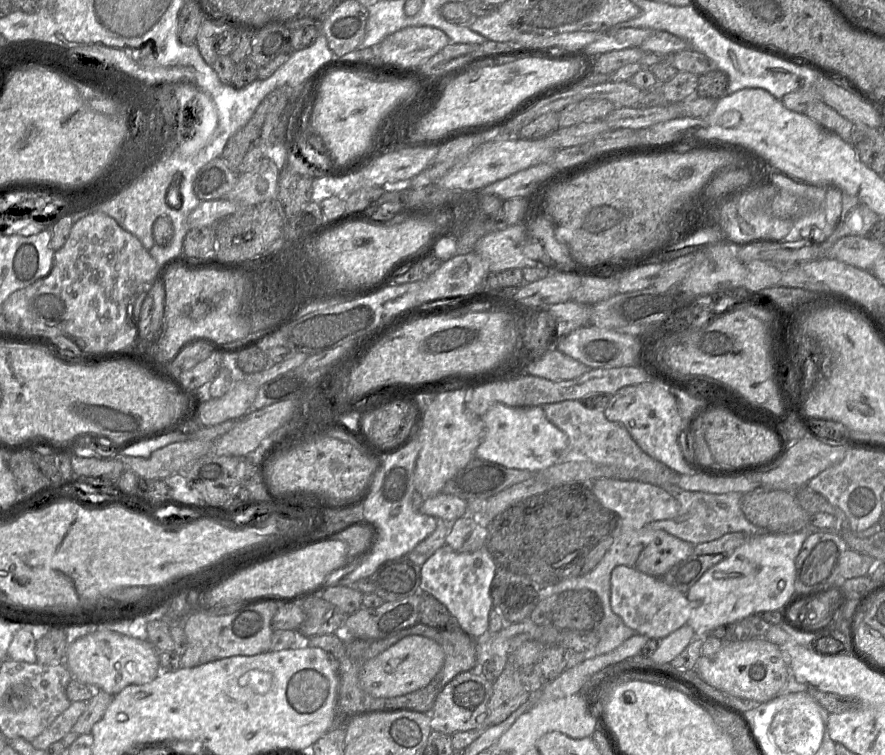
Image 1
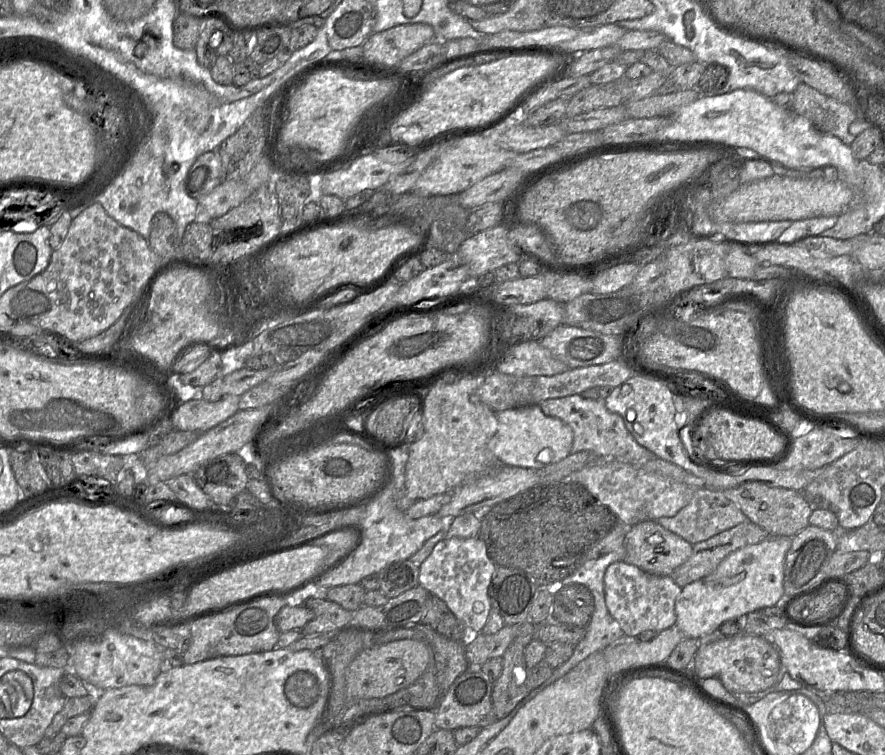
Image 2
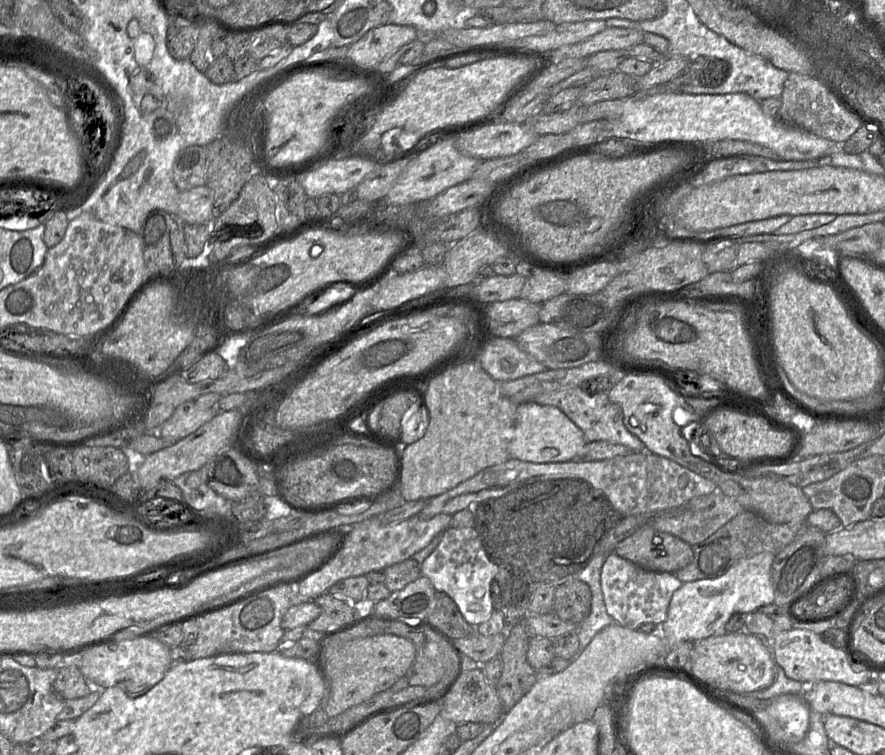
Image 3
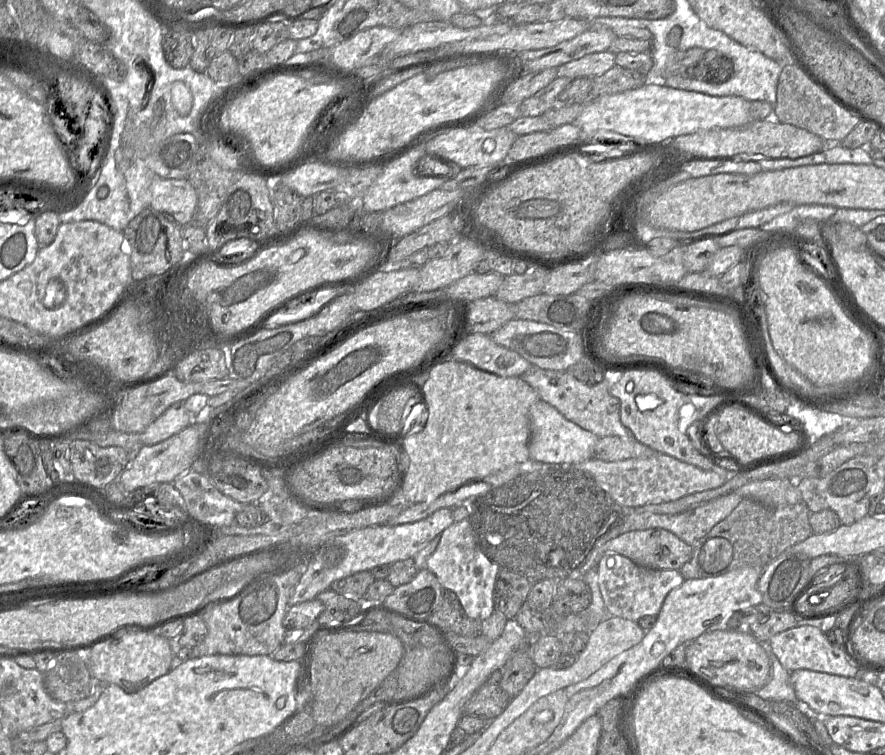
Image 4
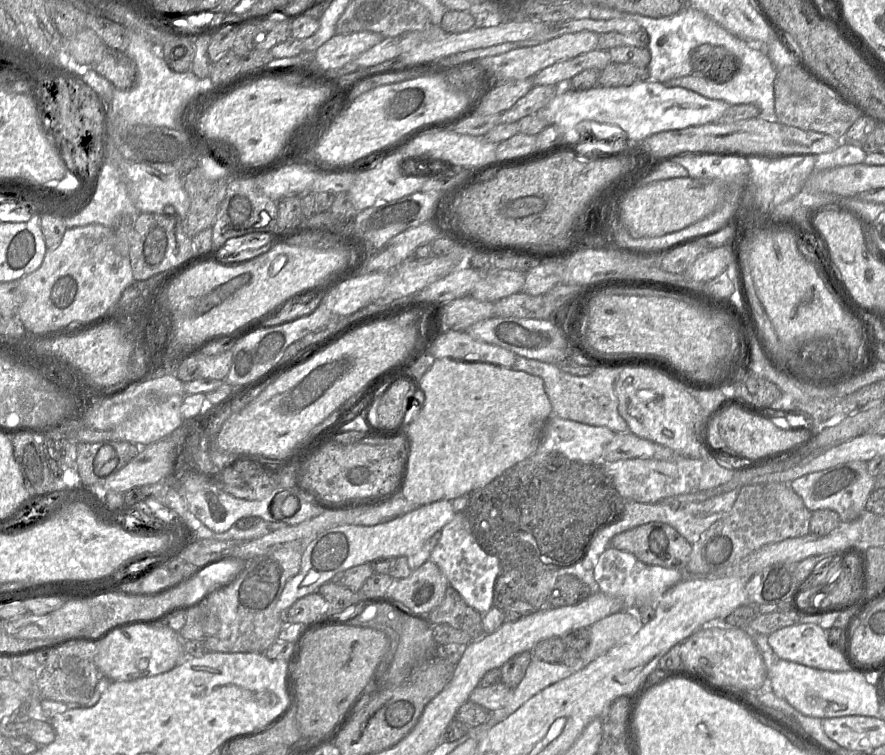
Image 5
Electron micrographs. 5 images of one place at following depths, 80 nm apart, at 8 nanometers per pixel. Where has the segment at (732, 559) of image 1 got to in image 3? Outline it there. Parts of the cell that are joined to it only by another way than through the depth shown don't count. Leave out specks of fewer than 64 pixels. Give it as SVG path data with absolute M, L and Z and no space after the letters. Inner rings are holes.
M762 552L739 560L721 576L683 583L671 597L665 621L657 625L667 640L667 653L681 642L697 642L721 633L734 613L751 613L773 603L771 566L775 555Z

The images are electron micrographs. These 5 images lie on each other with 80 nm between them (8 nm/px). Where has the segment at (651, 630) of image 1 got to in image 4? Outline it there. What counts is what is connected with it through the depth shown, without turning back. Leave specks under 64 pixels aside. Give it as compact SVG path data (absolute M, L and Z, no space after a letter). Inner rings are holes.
M606 552L598 566L598 584L608 615L638 621L641 617L657 616L668 593L684 582L679 570L642 567L615 552Z

